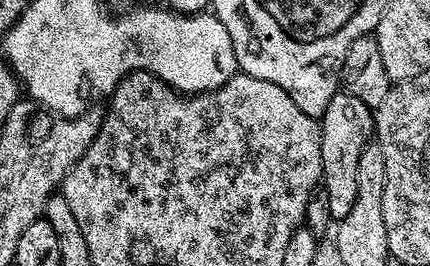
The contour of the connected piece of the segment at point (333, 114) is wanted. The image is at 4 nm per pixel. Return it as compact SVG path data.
M340 89L333 101L329 101L329 109L325 109L321 120L321 189L325 197L329 197L332 220L343 219L345 213L353 209L353 201L357 201L357 161L361 161L361 153L372 142L374 133L375 112L372 107Z

